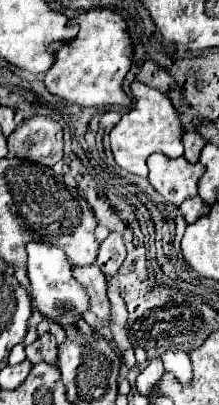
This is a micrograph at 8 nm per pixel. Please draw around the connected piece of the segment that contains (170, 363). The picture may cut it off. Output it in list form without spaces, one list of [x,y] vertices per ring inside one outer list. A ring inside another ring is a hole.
[[[169,349],[163,353],[163,365],[167,371],[171,371],[181,383],[189,383],[193,373],[191,373],[191,361],[187,357],[187,353],[179,351],[179,349]]]

